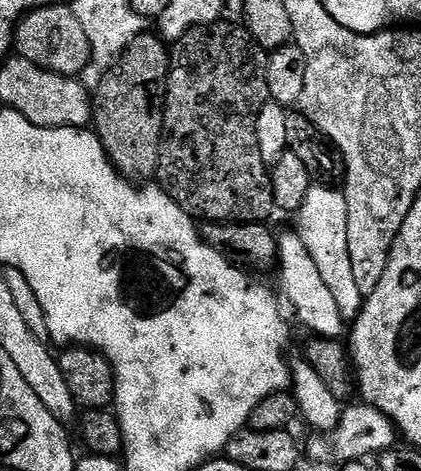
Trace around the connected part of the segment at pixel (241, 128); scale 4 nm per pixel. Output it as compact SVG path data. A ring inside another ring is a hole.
M226 21L211 22L209 26L194 26L190 30L186 30L178 42L173 43L170 50L170 75L166 81L166 111L164 112L164 128L162 129L156 182L163 192L172 196L172 200L176 200L176 204L180 204L180 208L186 210L187 214L191 216L203 214L203 219L207 223L217 223L219 220L223 223L233 223L235 220L241 220L243 223L261 223L268 219L266 217L269 216L270 210L275 209L272 188L270 187L270 170L266 161L260 156L260 144L256 140L258 113L260 108L264 108L264 104L270 101L268 80L266 79L268 54L260 44L256 44L256 40L246 31L245 25L239 24L237 21L235 21L236 23ZM218 182L222 182L222 190L226 193L222 198L226 207L218 206Z

